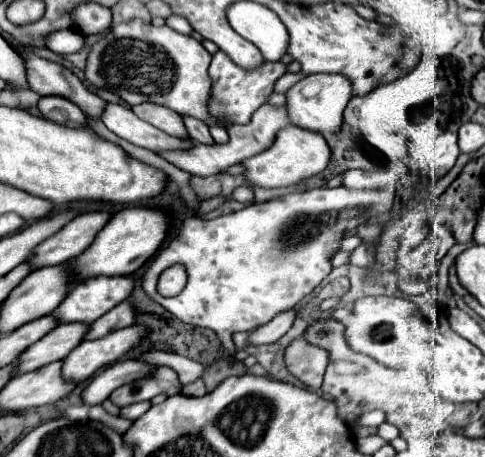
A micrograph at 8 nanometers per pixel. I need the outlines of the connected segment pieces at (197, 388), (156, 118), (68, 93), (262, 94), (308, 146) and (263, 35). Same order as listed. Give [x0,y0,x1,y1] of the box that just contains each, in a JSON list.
[[182,379,207,397],[132,104,188,138],[16,48,108,120],[210,50,286,124],[242,126,330,188],[228,2,288,60]]

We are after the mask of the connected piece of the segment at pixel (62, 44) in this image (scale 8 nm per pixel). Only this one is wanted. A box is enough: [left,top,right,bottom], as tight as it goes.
[44,30,84,54]

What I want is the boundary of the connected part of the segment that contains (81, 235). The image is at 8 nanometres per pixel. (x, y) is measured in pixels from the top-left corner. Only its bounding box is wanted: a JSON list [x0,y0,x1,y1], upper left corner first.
[26,212,108,270]

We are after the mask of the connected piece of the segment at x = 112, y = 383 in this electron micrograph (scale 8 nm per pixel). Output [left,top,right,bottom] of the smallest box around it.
[82,360,155,406]

